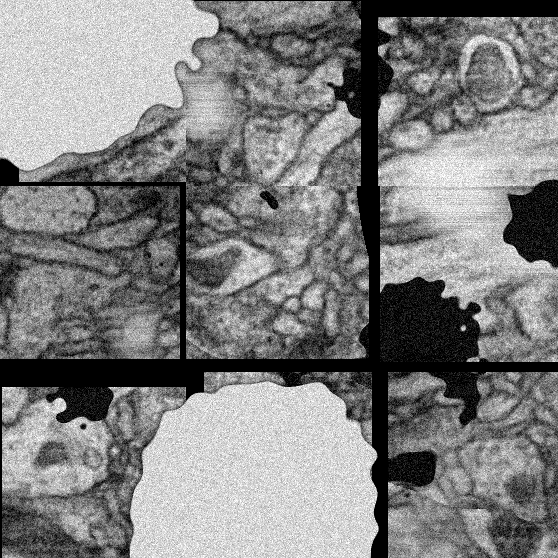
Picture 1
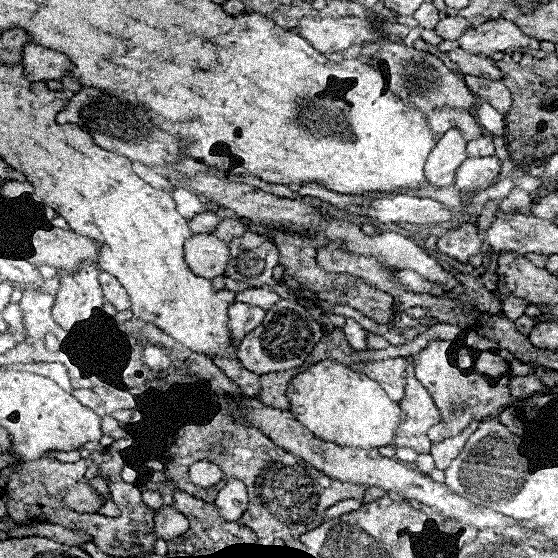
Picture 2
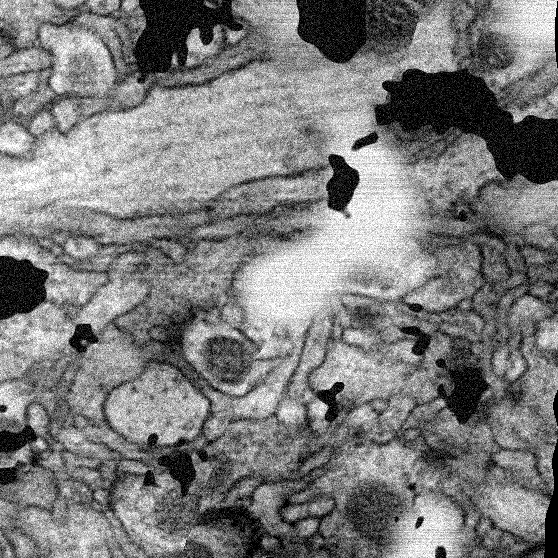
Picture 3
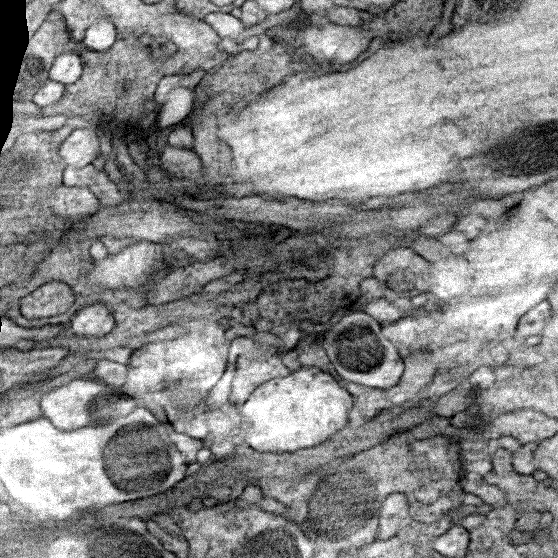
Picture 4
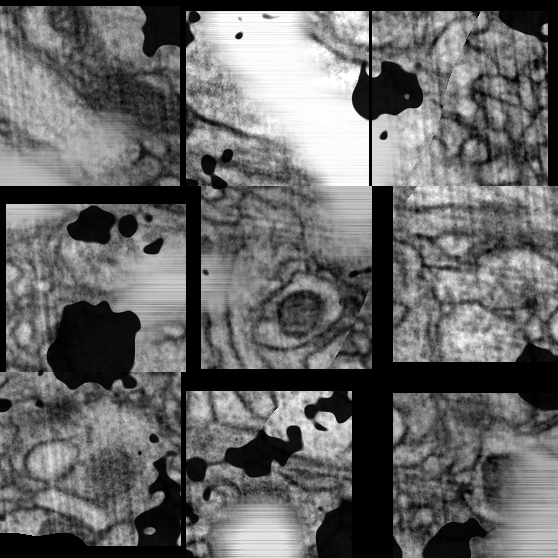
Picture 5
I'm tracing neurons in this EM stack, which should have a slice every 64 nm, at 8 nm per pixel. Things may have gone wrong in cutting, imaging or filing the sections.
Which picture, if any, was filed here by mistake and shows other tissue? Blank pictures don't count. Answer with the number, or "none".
none

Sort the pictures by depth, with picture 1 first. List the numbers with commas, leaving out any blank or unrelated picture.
1, 3, 5, 4, 2

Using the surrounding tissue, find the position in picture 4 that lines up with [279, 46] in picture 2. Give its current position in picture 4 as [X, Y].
[392, 59]

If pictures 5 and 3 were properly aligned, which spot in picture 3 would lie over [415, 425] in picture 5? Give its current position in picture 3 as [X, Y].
[93, 400]

